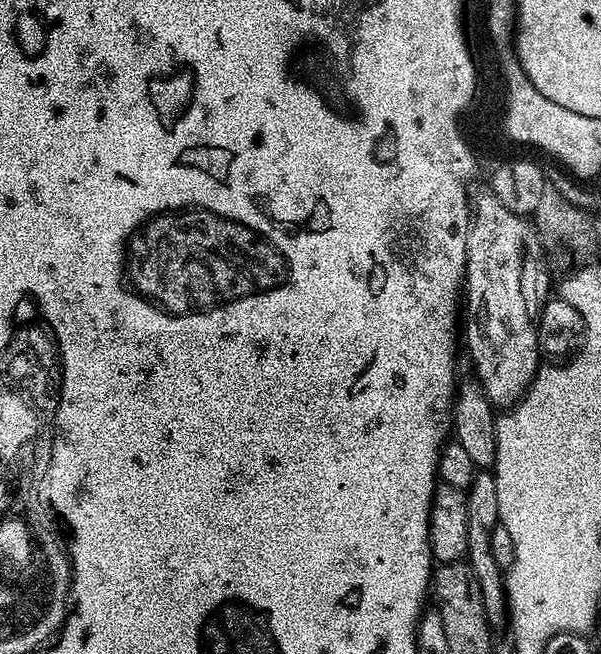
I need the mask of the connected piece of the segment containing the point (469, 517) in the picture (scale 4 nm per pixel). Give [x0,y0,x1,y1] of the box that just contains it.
[466,470,508,625]

